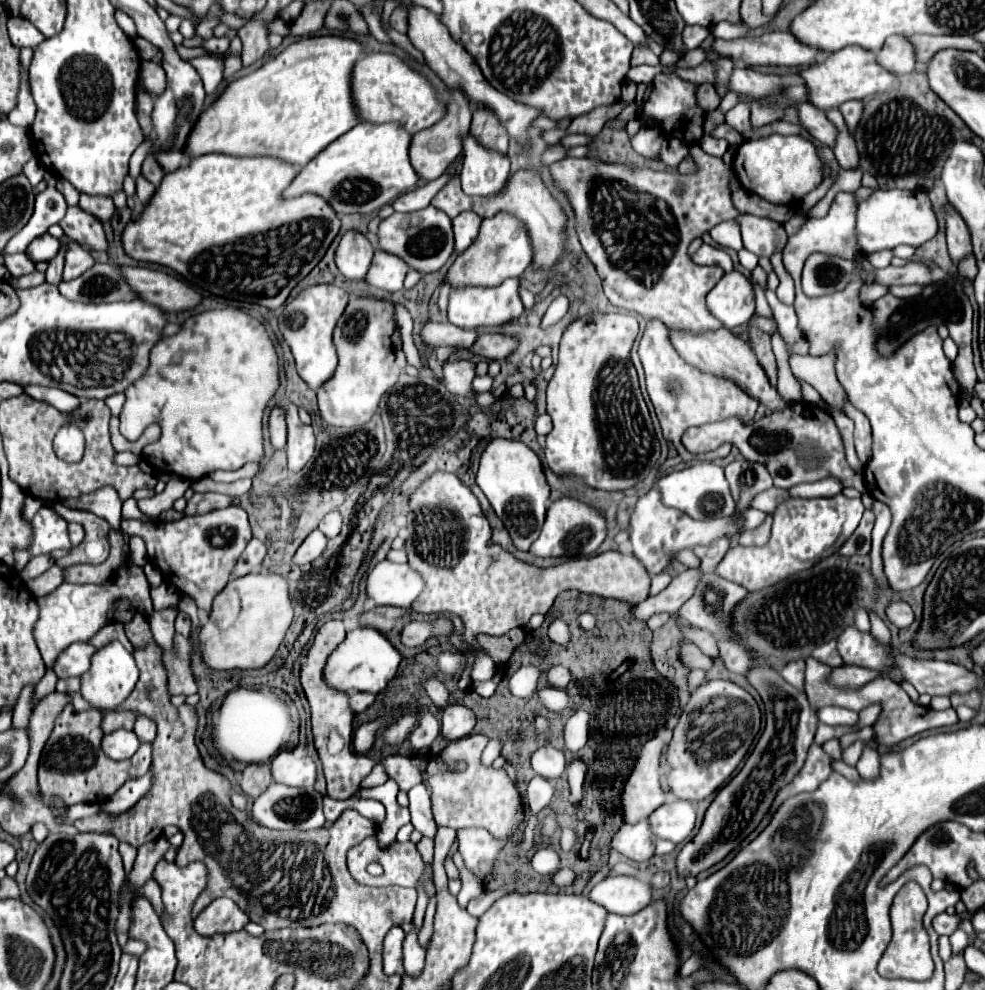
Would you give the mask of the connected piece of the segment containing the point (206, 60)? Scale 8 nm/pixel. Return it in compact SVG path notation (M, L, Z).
M196 57L196 59L190 59L190 63L194 65L194 69L200 73L202 81L204 81L204 89L206 89L206 95L214 95L218 85L222 83L222 71L224 71L224 61L222 59L216 59L216 57Z

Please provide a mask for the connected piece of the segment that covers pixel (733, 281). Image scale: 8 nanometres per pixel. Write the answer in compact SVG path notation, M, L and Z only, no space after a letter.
M738 271L726 273L708 293L706 305L726 329L748 323L754 315L754 291L750 279Z

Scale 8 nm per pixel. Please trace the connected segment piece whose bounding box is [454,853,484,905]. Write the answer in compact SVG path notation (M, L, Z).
M458 853L454 855L454 863L460 869L460 877L462 877L462 891L458 893L458 903L466 905L472 897L476 897L476 895L480 895L484 891L484 885L482 885L482 881L474 873L470 873L468 869L464 869L462 857Z

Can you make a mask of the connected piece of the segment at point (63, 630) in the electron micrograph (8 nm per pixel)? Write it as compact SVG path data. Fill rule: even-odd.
M128 545L122 549L122 565L118 573L104 585L62 583L58 589L54 589L54 593L48 593L46 597L38 597L38 601L40 601L40 619L34 627L34 637L48 669L54 667L56 657L68 645L78 641L90 641L90 637L94 637L106 623L110 623L120 603L130 603L138 613L144 613L146 617L152 613L150 587L148 587L146 575L142 567L132 563Z

